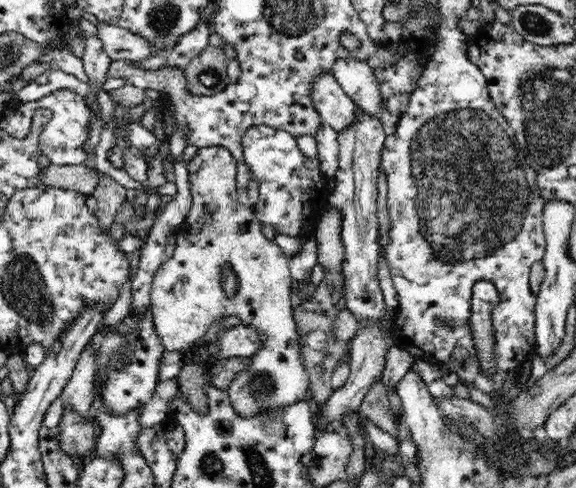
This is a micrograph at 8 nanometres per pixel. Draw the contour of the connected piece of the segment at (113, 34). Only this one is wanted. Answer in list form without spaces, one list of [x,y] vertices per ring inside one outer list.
[[[99,23],[97,37],[101,39],[103,49],[111,60],[137,61],[151,58],[149,41],[119,26]]]

